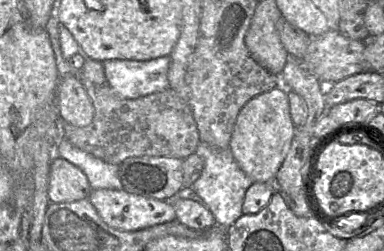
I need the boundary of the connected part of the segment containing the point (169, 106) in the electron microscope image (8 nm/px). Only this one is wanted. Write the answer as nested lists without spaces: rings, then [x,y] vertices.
[[[85,57],[83,66],[77,71],[79,71],[79,79],[92,102],[94,117],[86,127],[76,127],[61,122],[61,136],[73,146],[104,162],[115,165],[132,157],[152,156],[185,159],[195,153],[200,140],[193,111],[189,104],[173,90],[168,88],[137,99],[125,99],[120,97],[108,84],[102,62]]]

